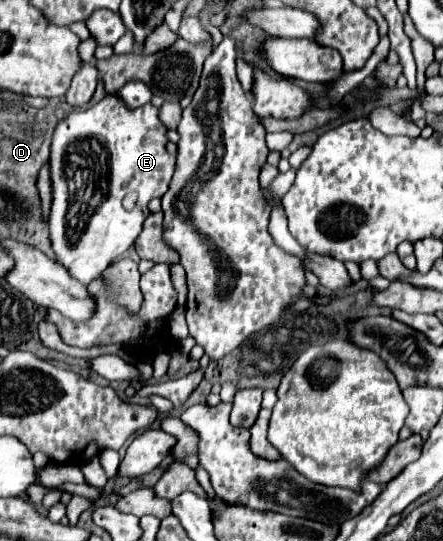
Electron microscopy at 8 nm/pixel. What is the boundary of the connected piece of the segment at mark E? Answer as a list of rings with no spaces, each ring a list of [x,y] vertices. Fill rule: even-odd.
[[[109,94],[99,104],[83,112],[71,112],[55,126],[49,154],[53,184],[53,204],[49,216],[51,244],[57,260],[75,274],[81,284],[95,280],[111,262],[127,252],[139,236],[145,216],[149,216],[149,200],[167,192],[175,168],[175,156],[165,150],[167,128],[161,124],[157,114],[159,110],[151,104],[131,110],[117,96]]]

